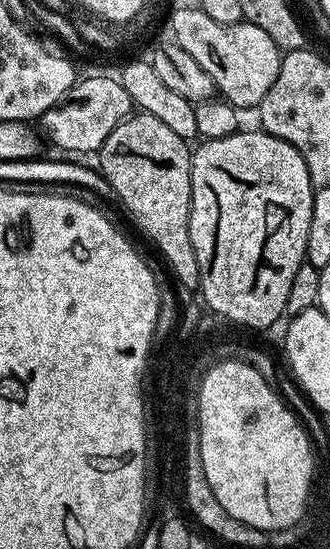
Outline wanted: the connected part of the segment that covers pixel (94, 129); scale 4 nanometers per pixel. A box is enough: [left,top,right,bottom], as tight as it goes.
[40,75,132,153]

